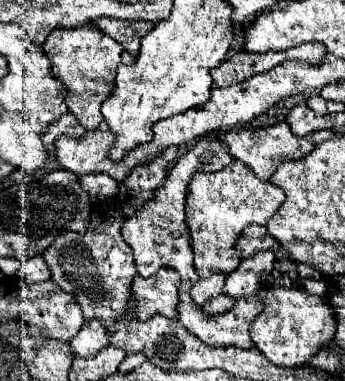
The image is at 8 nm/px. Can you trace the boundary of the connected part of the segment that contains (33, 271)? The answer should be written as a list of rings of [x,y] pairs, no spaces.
[[[40,256],[26,260],[20,268],[20,274],[26,282],[44,282],[50,278],[50,270],[46,268],[46,262]]]

